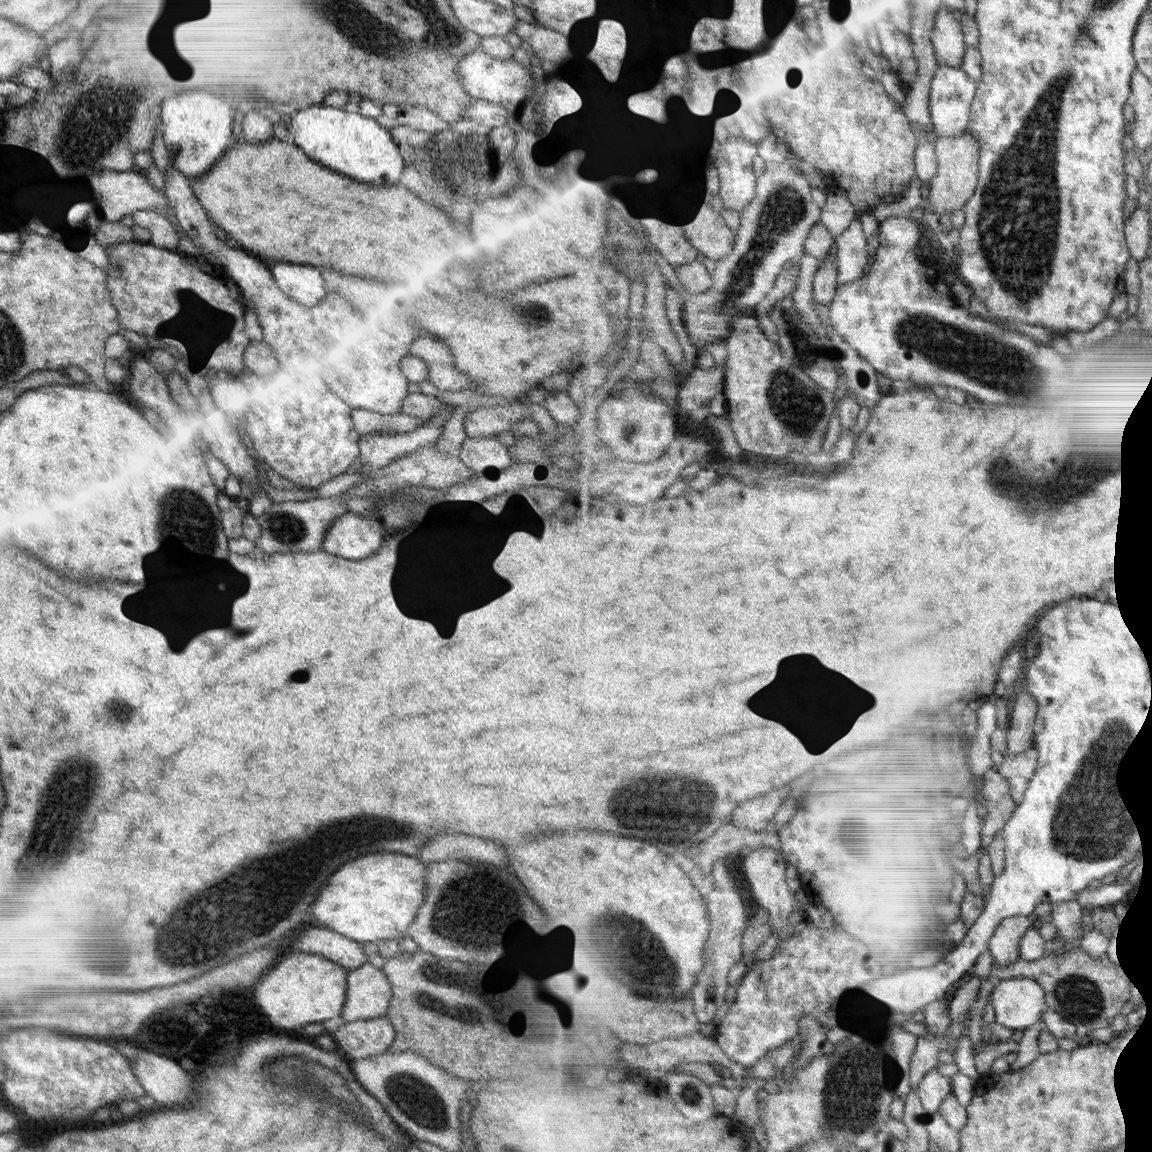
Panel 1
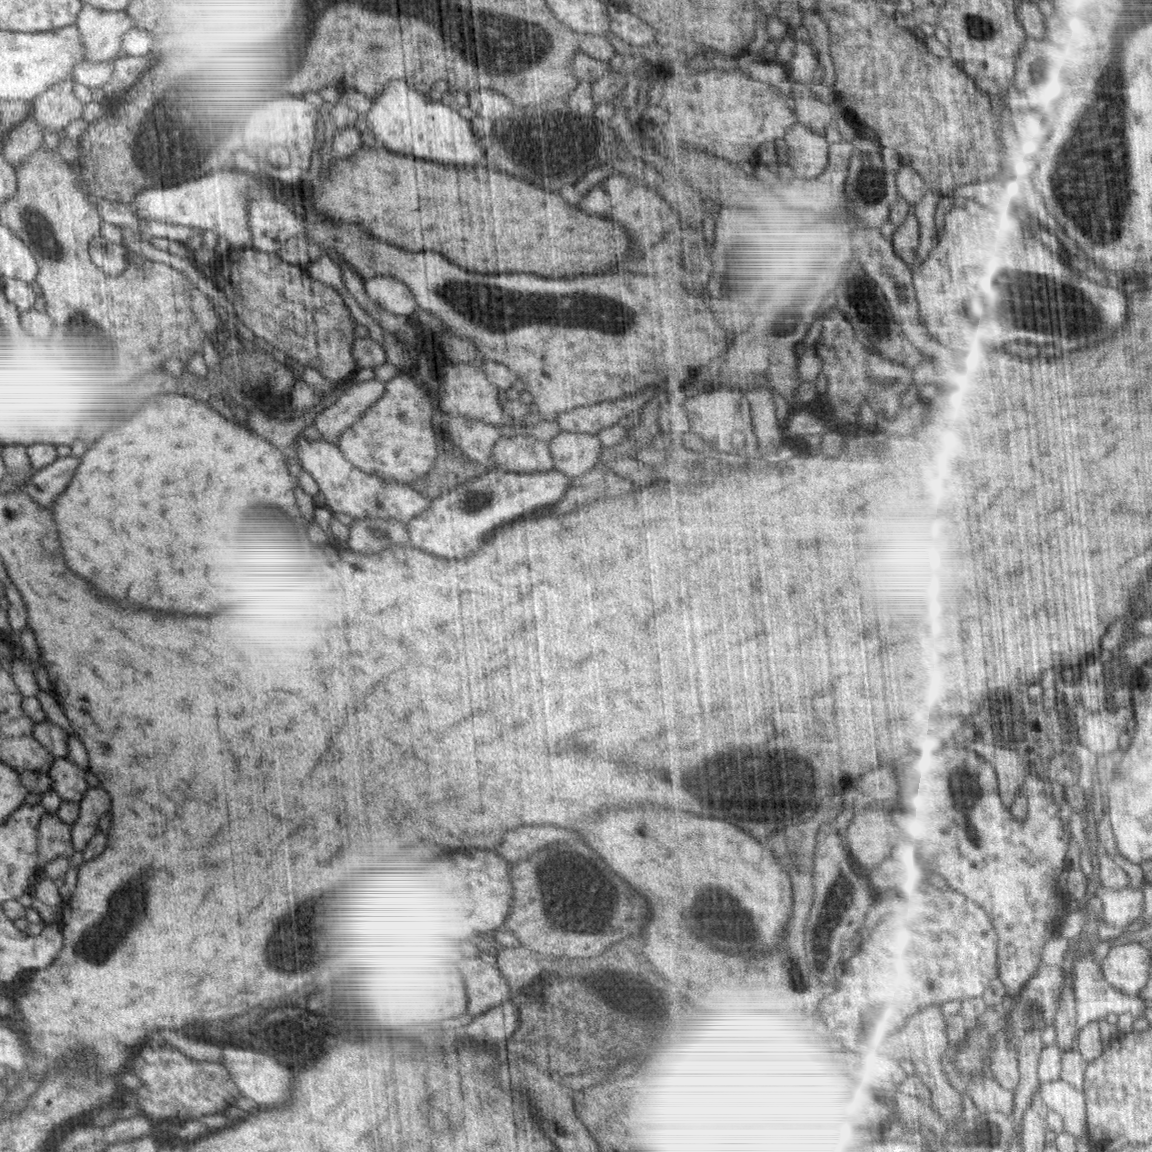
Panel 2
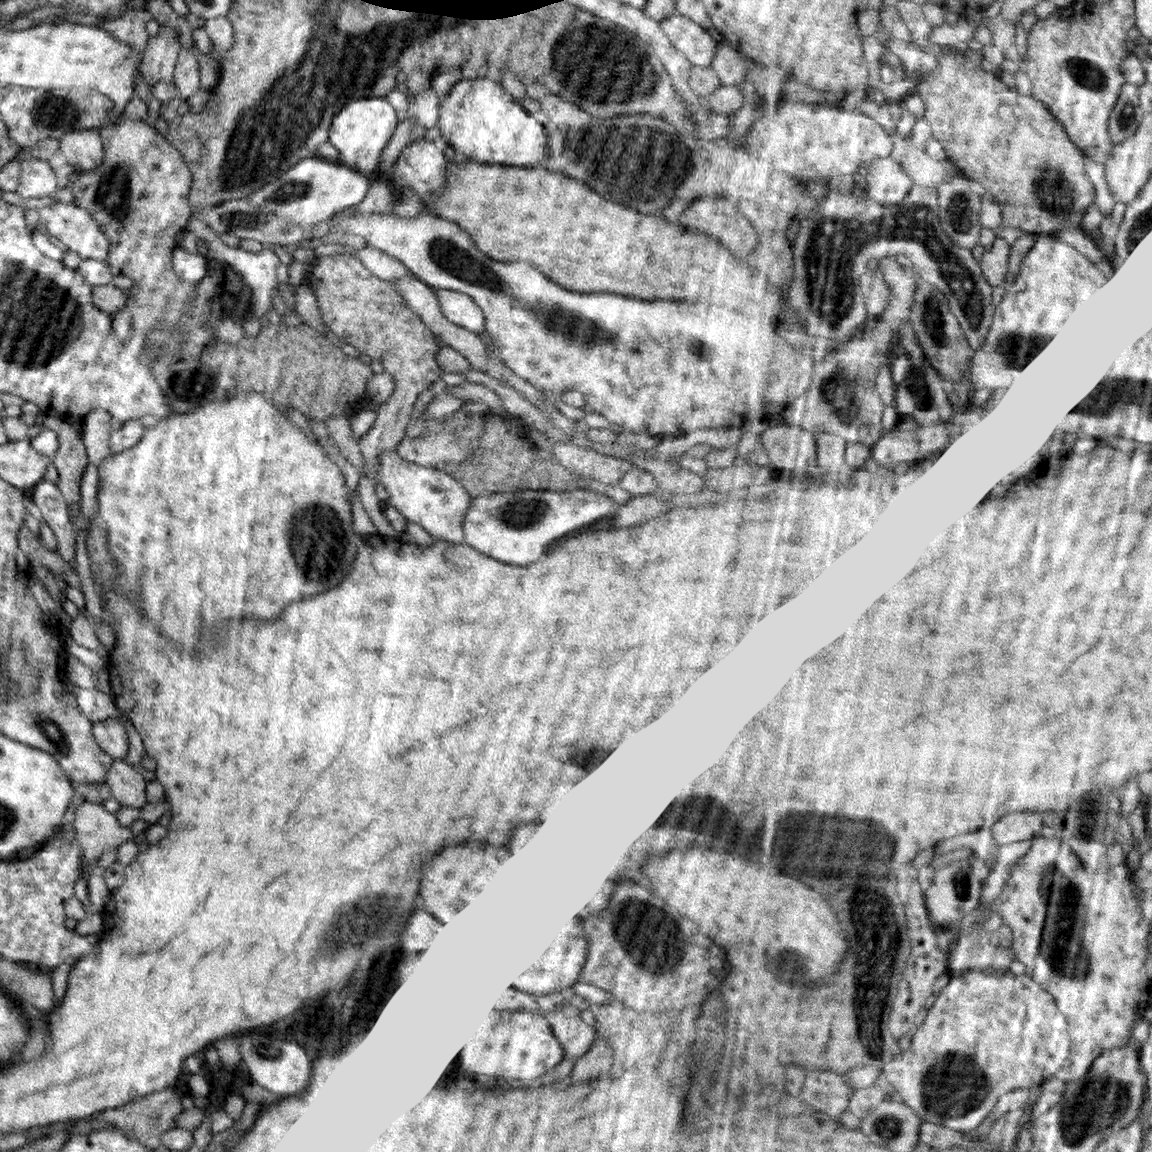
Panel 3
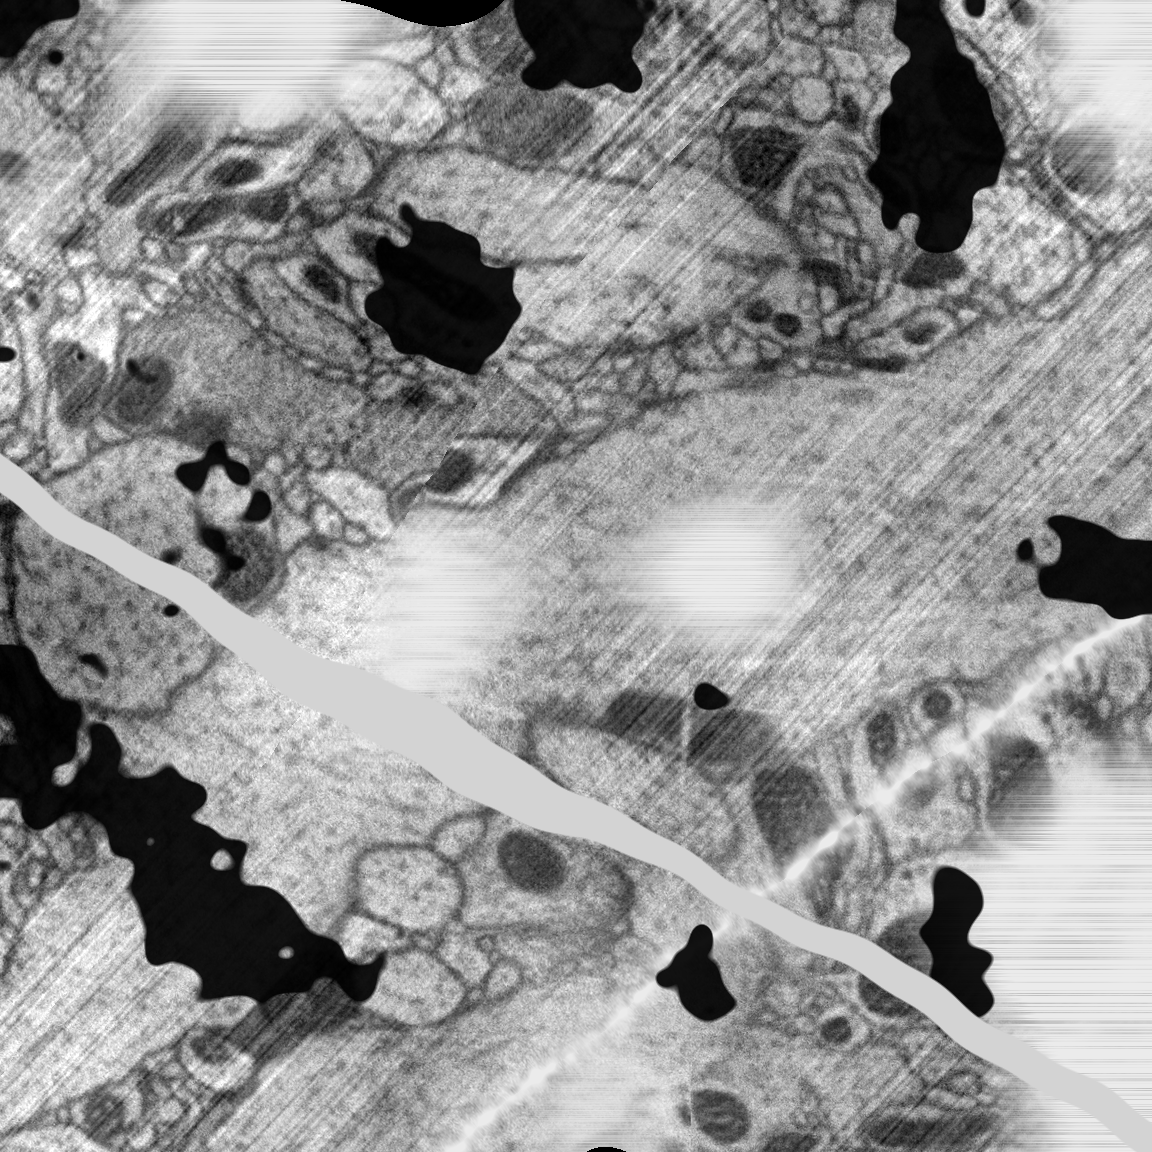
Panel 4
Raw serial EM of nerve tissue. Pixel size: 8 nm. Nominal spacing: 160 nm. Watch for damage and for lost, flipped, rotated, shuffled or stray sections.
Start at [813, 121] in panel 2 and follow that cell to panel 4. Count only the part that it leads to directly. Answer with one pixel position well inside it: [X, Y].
[854, 99]

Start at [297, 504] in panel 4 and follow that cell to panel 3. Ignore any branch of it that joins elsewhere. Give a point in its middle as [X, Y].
[363, 310]

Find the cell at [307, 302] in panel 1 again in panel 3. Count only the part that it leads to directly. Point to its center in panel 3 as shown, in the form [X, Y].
[460, 309]

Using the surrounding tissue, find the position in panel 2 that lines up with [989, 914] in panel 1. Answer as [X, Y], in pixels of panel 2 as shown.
[1101, 873]

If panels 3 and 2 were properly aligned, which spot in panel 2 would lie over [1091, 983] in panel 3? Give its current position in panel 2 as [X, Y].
[1016, 887]

